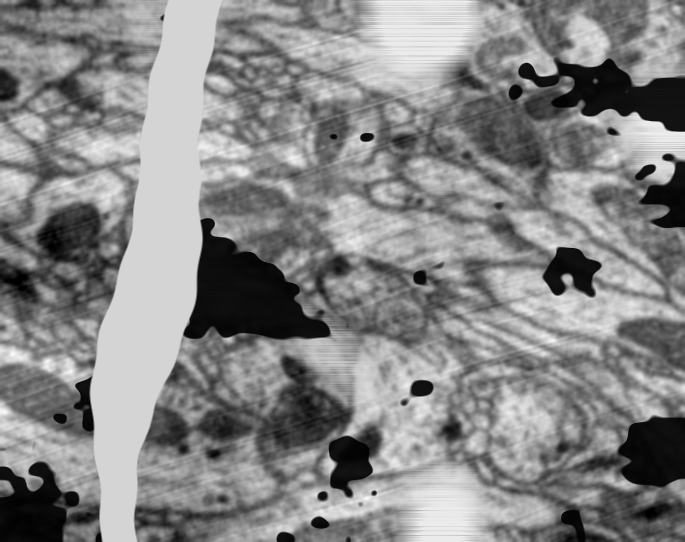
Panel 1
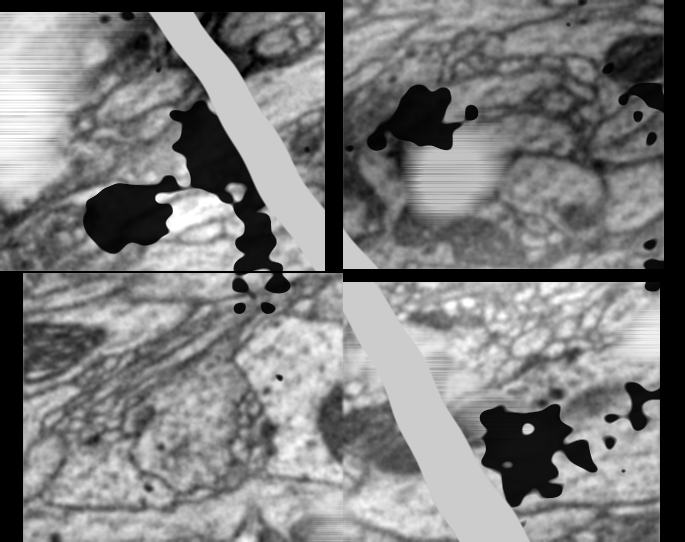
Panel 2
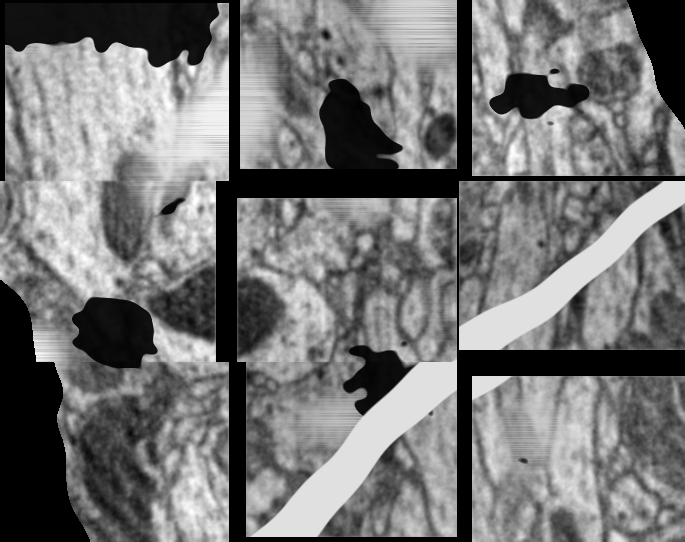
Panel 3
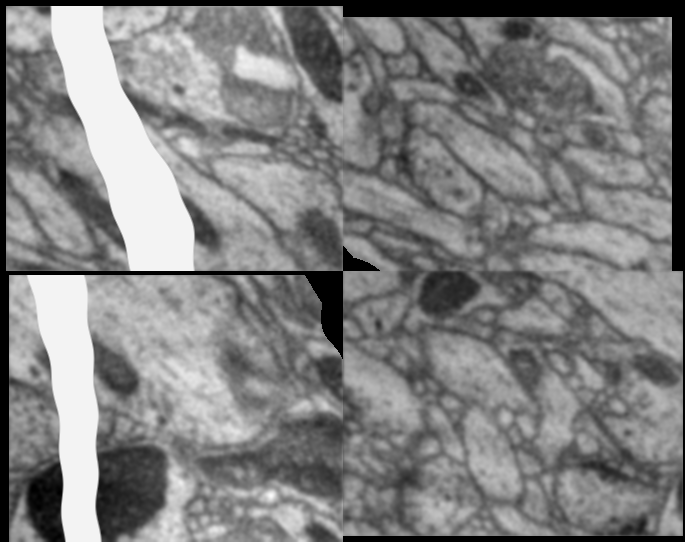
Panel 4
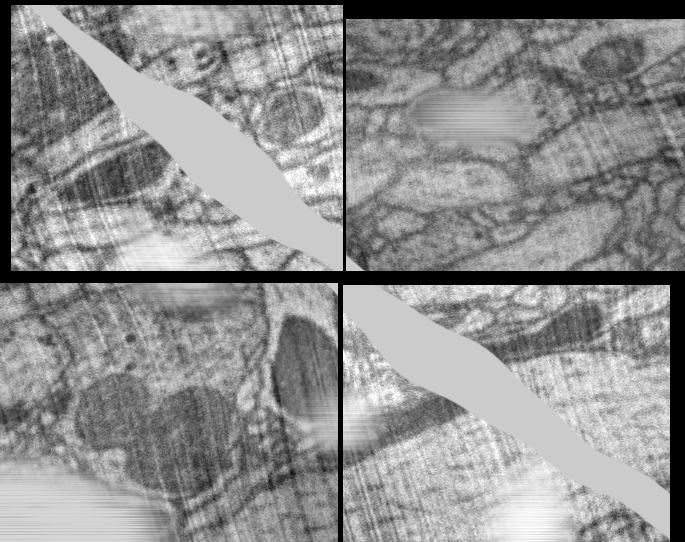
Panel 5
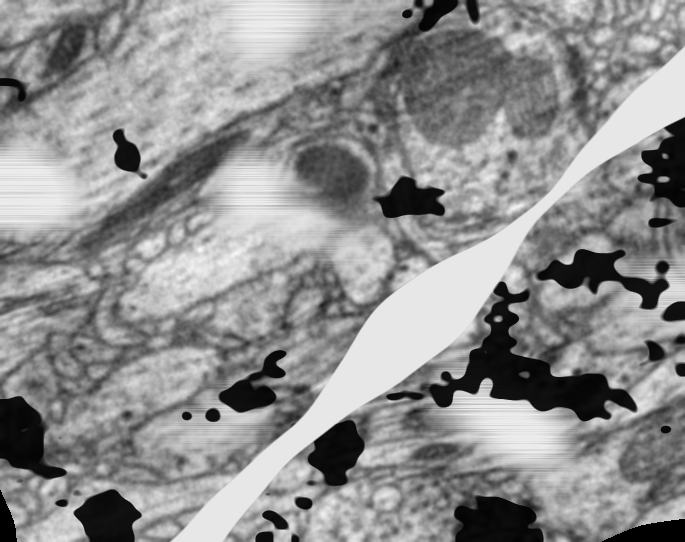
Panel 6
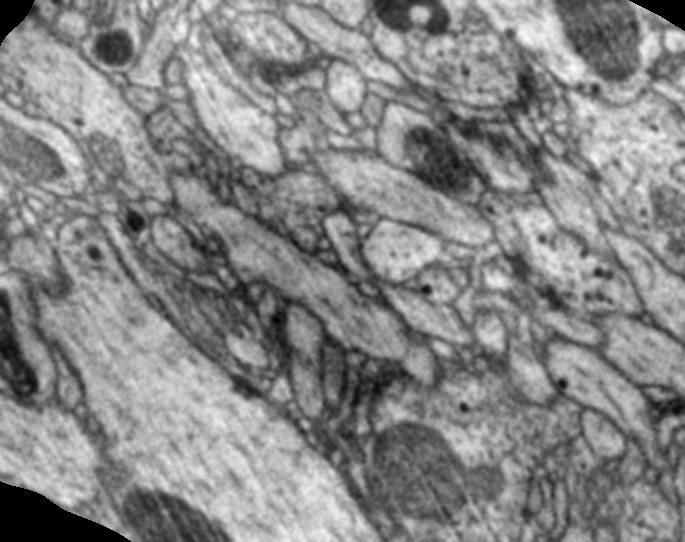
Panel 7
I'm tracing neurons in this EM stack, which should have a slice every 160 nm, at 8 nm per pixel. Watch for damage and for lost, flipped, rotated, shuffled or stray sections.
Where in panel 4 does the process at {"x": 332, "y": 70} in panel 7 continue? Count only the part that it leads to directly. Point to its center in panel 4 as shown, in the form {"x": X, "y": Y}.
{"x": 380, "y": 28}

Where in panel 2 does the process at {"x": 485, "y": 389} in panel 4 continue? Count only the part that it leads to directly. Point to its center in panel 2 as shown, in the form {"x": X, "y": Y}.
{"x": 637, "y": 195}

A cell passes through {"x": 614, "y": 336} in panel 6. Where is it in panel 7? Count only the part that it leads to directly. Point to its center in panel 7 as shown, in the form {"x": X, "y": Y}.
{"x": 643, "y": 354}

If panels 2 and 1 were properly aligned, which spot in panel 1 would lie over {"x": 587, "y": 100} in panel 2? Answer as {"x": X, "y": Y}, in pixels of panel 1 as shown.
{"x": 76, "y": 113}

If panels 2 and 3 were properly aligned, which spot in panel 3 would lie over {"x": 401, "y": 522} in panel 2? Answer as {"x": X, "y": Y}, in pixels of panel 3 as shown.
{"x": 63, "y": 237}

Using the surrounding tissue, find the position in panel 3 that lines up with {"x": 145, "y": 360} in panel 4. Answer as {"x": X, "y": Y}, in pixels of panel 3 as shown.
{"x": 97, "y": 254}

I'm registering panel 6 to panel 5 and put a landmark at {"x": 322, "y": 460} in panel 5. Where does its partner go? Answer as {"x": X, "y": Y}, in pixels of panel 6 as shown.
{"x": 300, "y": 93}

